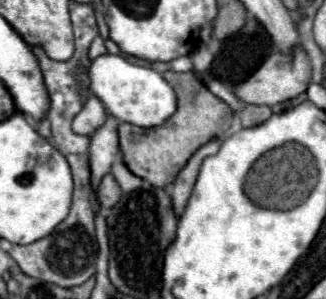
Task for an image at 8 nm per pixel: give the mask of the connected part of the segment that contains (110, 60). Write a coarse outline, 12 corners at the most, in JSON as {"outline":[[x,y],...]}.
{"outline":[[103,54],[89,92],[107,114],[141,128],[177,108],[161,74]]}

